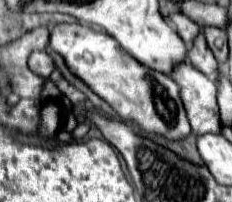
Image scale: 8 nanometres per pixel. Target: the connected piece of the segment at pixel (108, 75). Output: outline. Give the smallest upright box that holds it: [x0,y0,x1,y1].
[50,23,192,139]

